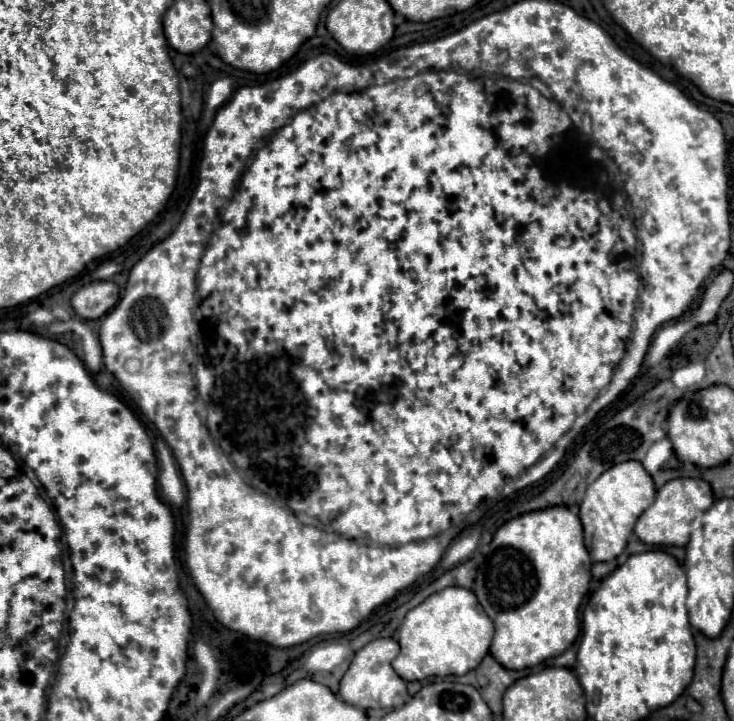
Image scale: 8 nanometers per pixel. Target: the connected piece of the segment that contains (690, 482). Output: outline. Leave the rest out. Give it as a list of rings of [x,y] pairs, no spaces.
[[[671,479],[657,489],[655,503],[637,519],[635,535],[647,545],[685,545],[691,539],[695,515],[715,501],[711,485],[703,479]]]

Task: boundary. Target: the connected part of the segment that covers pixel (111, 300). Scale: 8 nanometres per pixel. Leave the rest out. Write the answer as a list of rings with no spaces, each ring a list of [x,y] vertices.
[[[93,281],[84,285],[71,297],[75,313],[83,319],[103,317],[119,299],[119,287],[111,281]]]

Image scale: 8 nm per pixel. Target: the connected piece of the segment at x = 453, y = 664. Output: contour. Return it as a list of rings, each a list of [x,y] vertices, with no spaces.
[[[447,587],[433,593],[405,615],[405,621],[399,627],[401,653],[393,667],[405,681],[421,681],[435,675],[465,675],[489,653],[493,631],[495,627],[483,607],[479,607],[473,591],[465,587]]]

